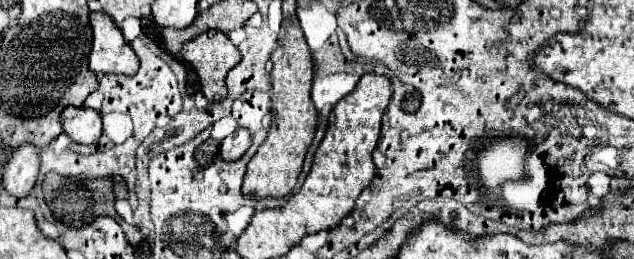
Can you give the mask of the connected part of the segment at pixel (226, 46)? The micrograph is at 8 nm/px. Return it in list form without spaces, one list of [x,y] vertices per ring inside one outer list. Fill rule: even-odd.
[[[208,30],[182,46],[182,60],[194,66],[208,102],[222,102],[224,78],[240,62],[240,52],[224,32]]]

